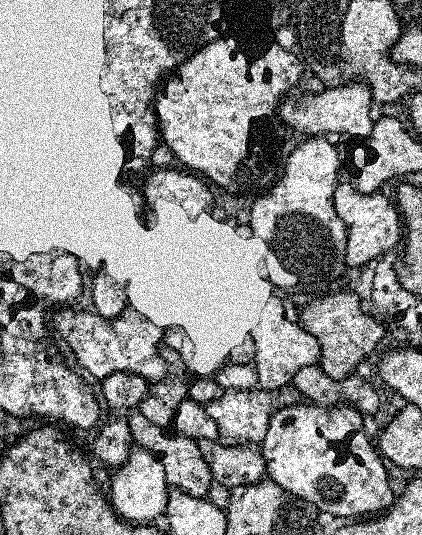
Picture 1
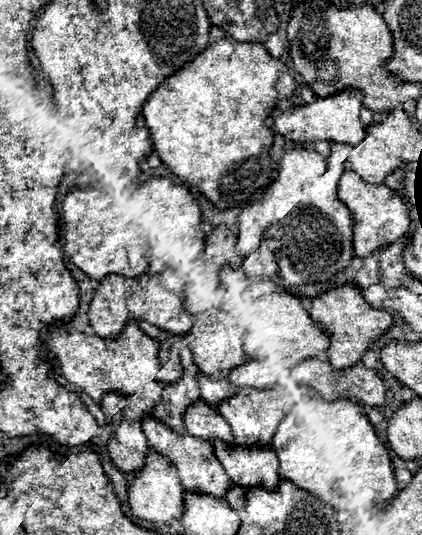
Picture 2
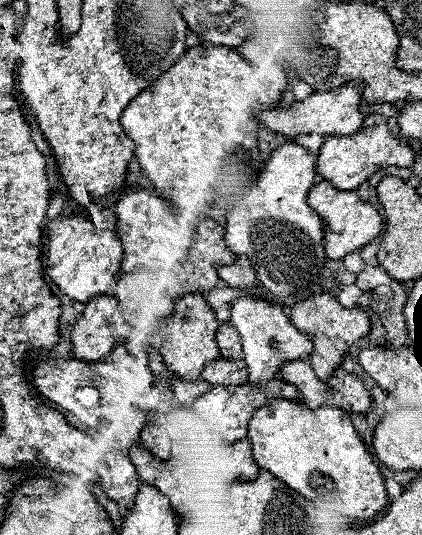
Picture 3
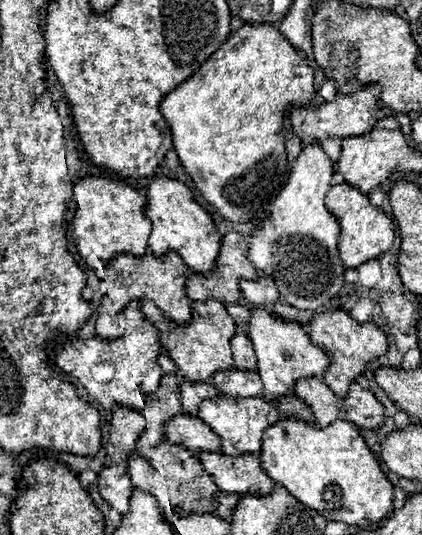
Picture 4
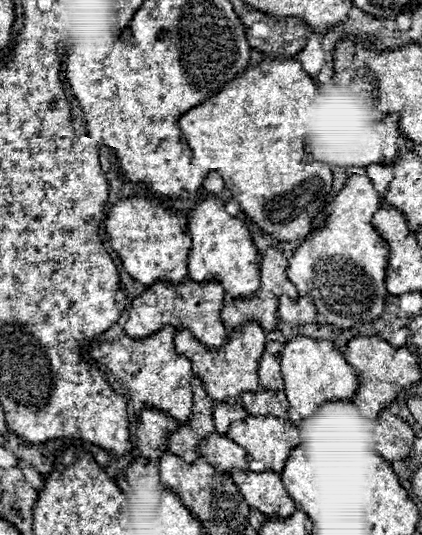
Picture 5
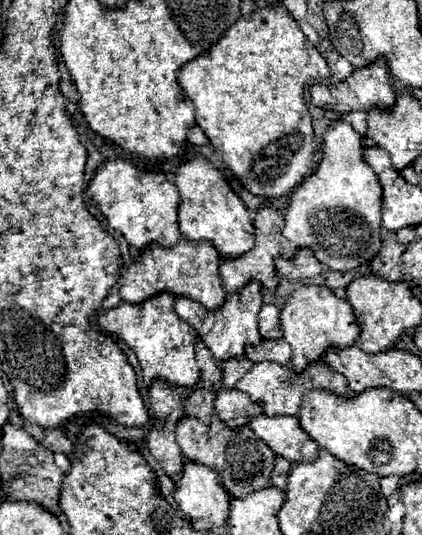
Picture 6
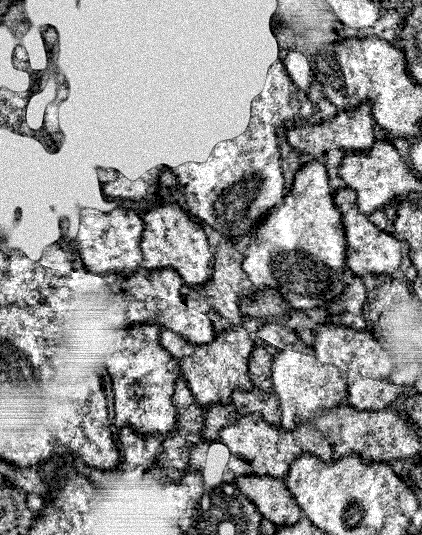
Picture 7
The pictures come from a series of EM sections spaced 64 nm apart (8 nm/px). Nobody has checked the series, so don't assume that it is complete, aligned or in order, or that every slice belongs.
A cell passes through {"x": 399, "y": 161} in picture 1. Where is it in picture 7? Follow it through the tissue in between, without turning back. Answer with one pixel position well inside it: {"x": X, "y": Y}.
{"x": 379, "y": 175}

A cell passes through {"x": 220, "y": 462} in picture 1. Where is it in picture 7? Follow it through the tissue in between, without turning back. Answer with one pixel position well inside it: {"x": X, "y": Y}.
{"x": 277, "y": 504}

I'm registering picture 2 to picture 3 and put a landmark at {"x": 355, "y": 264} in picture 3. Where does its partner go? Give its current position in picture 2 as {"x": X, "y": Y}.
{"x": 383, "y": 265}

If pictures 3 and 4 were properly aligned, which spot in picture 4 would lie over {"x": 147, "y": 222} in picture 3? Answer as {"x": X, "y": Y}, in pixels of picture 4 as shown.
{"x": 178, "y": 205}

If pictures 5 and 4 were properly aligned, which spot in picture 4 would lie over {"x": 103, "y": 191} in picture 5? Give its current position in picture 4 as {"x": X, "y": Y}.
{"x": 70, "y": 200}

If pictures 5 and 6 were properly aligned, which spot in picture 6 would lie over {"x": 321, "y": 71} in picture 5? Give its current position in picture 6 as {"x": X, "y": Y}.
{"x": 306, "y": 13}

